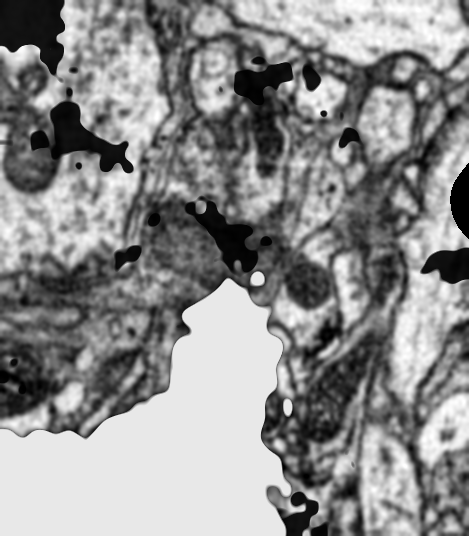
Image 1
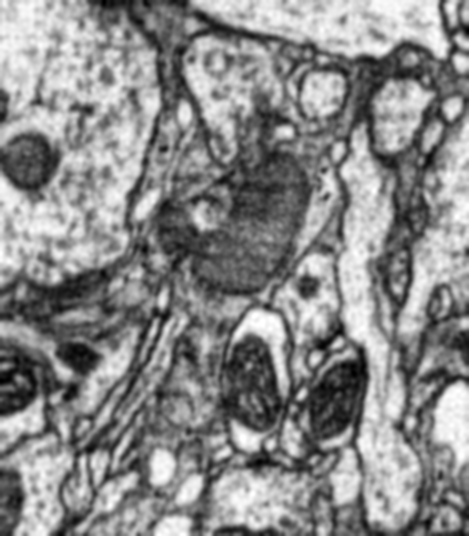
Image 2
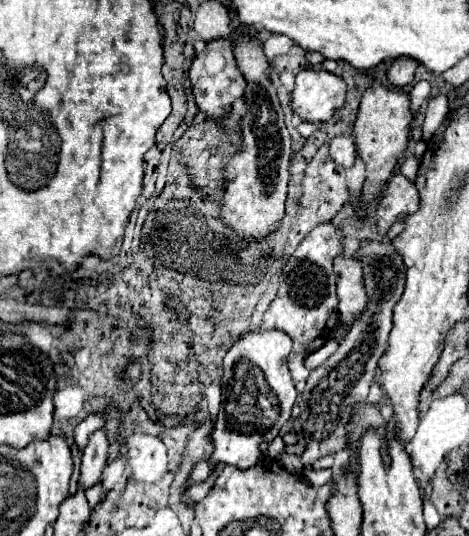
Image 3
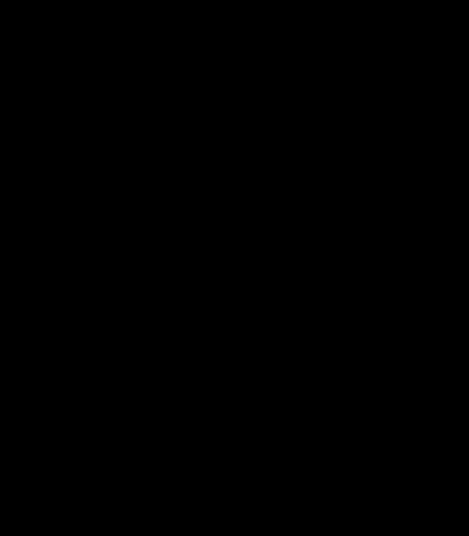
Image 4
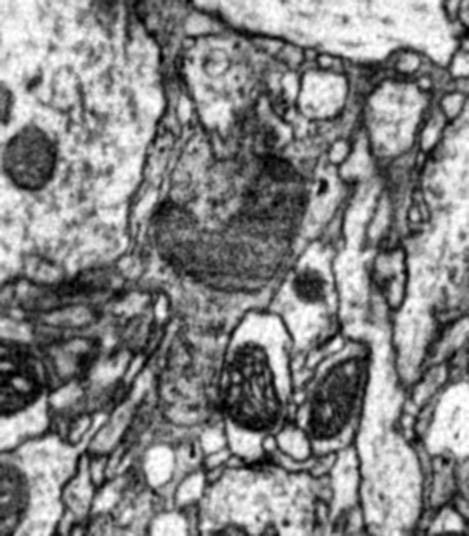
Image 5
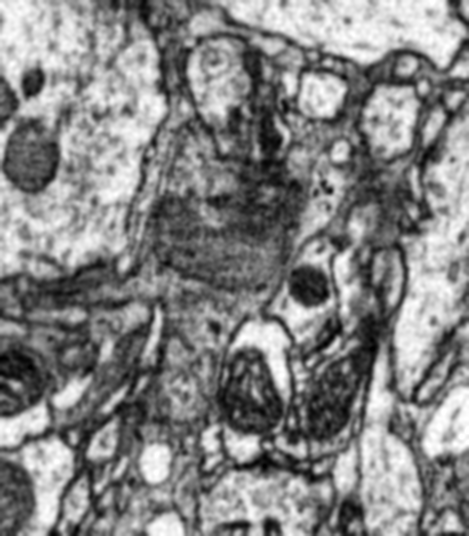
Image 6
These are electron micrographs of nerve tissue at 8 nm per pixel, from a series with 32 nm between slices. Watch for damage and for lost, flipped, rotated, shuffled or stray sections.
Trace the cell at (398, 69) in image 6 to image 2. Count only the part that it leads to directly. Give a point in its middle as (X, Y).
(411, 59)

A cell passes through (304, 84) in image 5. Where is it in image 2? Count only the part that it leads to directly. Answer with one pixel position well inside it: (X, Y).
(323, 92)

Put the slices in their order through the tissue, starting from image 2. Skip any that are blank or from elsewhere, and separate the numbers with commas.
2, 5, 6, 1, 3

